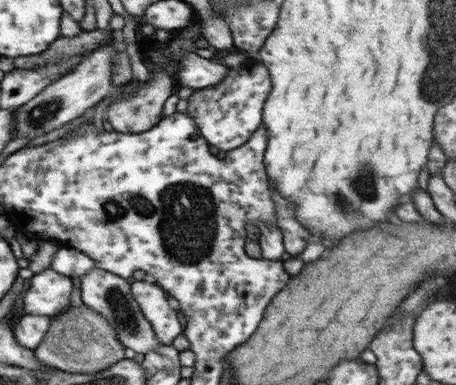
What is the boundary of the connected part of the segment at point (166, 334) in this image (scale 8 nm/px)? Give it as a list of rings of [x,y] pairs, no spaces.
[[[151,279],[135,281],[132,293],[145,313],[145,317],[155,327],[155,336],[160,344],[172,345],[173,341],[184,333],[179,310],[173,306],[173,300],[166,290]]]

